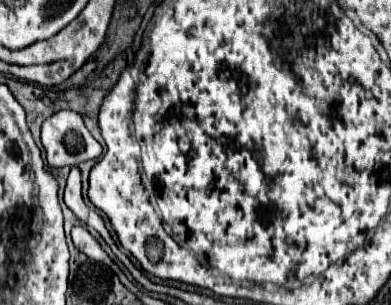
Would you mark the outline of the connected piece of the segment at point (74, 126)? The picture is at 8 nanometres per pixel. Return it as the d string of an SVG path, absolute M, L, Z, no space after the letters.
M60 110L42 122L42 146L52 168L76 166L102 154L102 146L74 110Z

